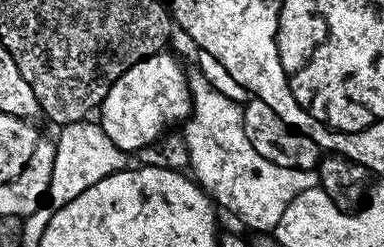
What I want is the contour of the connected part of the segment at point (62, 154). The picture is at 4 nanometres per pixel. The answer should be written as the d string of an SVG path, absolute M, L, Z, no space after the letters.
M87 119L77 121L71 125L63 125L57 130L58 137L54 141L56 159L52 167L52 183L48 194L48 201L51 206L67 205L76 199L76 195L84 195L92 183L100 183L108 175L118 173L127 168L128 154L108 135L104 135L101 124L97 120Z

